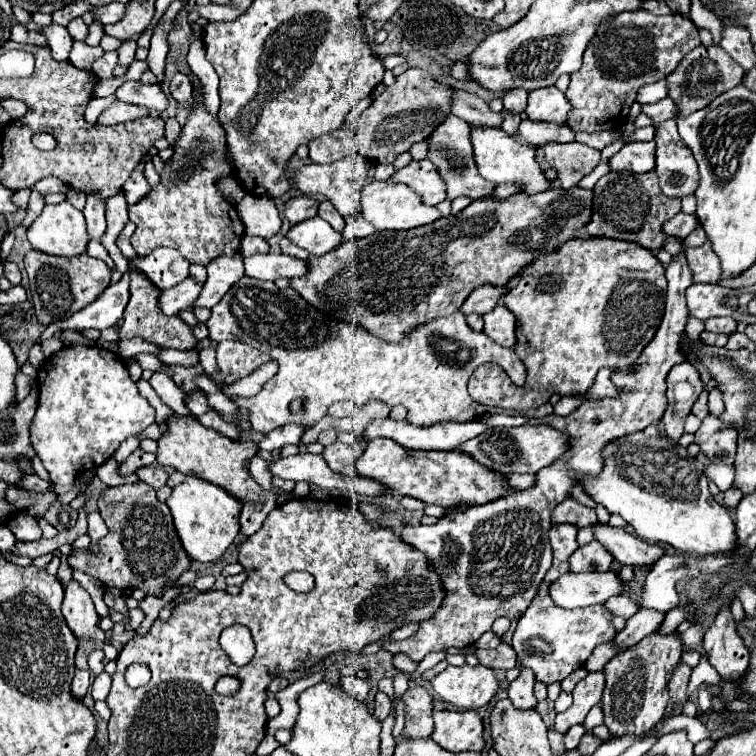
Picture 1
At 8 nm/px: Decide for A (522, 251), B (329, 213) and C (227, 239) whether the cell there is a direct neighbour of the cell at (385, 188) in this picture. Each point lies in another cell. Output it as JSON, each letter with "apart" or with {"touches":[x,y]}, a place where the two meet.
{"A":{"touches":[407,229]},"B":"apart","C":"apart"}

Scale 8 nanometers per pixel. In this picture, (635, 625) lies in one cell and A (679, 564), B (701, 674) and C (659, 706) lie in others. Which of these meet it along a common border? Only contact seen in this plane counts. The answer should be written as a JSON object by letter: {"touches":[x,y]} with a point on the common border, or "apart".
{"A":{"touches":[654,609]},"B":"apart","C":{"touches":[642,638]}}

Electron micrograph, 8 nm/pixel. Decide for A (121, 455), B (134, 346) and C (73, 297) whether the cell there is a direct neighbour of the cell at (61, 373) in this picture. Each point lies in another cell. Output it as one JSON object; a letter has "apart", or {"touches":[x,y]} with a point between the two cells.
{"A":{"touches":[121,443]},"B":{"touches":[120,357]},"C":"apart"}

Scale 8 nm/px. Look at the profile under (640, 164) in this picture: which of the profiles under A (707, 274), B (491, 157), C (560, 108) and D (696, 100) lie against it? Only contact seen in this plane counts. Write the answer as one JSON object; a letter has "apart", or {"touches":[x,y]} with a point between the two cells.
{"A":"apart","B":"apart","C":"apart","D":"apart"}

